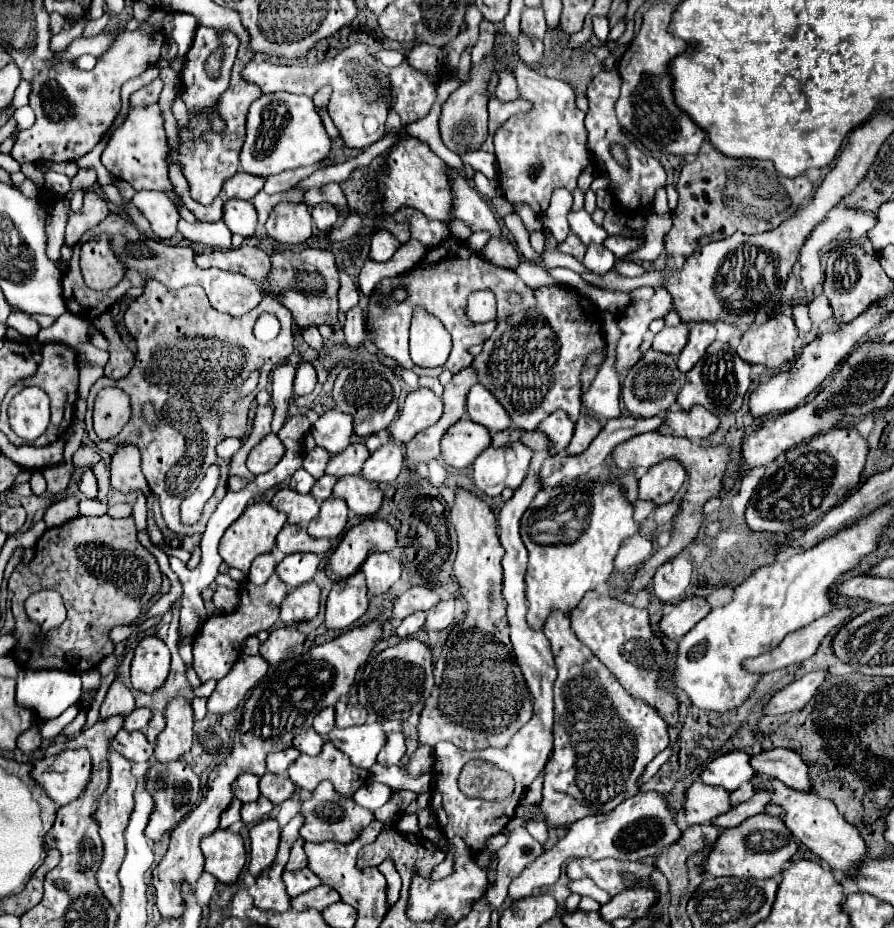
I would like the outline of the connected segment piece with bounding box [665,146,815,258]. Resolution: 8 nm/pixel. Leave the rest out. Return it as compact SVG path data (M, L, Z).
M711 146L701 150L695 162L685 164L681 170L677 182L679 206L671 214L673 228L665 236L665 248L671 256L681 254L687 258L703 244L727 238L737 230L743 234L775 230L797 212L799 204L811 196L813 190L815 186L807 176L787 178L775 172L767 160L735 160Z

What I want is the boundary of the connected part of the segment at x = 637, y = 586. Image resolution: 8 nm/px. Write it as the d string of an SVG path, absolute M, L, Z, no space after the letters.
M645 432L639 436L633 436L631 440L619 444L613 450L613 460L621 470L633 470L633 468L651 468L663 460L679 460L683 464L683 468L687 470L687 490L683 494L679 512L673 520L673 530L671 530L671 540L667 546L661 546L647 562L641 564L641 568L635 572L635 580L629 584L629 594L637 594L641 590L645 590L655 574L655 570L665 564L667 560L675 558L683 548L687 548L695 538L697 532L701 528L701 524L705 522L705 510L703 506L711 500L717 498L721 492L721 480L725 474L725 468L731 460L731 448L727 444L719 444L719 446L697 446L691 444L687 438L675 438L675 436L663 436L659 432Z

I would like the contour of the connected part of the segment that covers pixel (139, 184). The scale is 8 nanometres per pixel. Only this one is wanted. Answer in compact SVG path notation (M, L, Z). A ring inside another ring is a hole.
M159 104L133 108L129 110L129 116L121 128L117 128L101 156L103 166L117 178L129 182L135 190L173 190L173 184L169 182L169 146L165 140L165 118L159 108Z

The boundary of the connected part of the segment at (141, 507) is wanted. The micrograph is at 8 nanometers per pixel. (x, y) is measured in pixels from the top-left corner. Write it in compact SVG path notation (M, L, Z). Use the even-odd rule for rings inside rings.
M136 490L137 500L133 507L133 518L137 530L147 531L147 507L146 497L141 490Z

